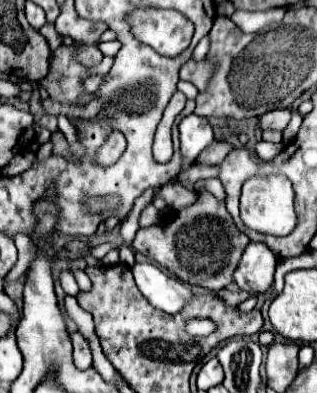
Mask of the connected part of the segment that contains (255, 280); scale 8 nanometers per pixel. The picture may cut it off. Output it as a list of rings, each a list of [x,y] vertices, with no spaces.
[[[250,243],[244,249],[244,255],[234,271],[234,283],[242,291],[248,289],[252,295],[264,293],[274,283],[276,257],[264,243]]]

